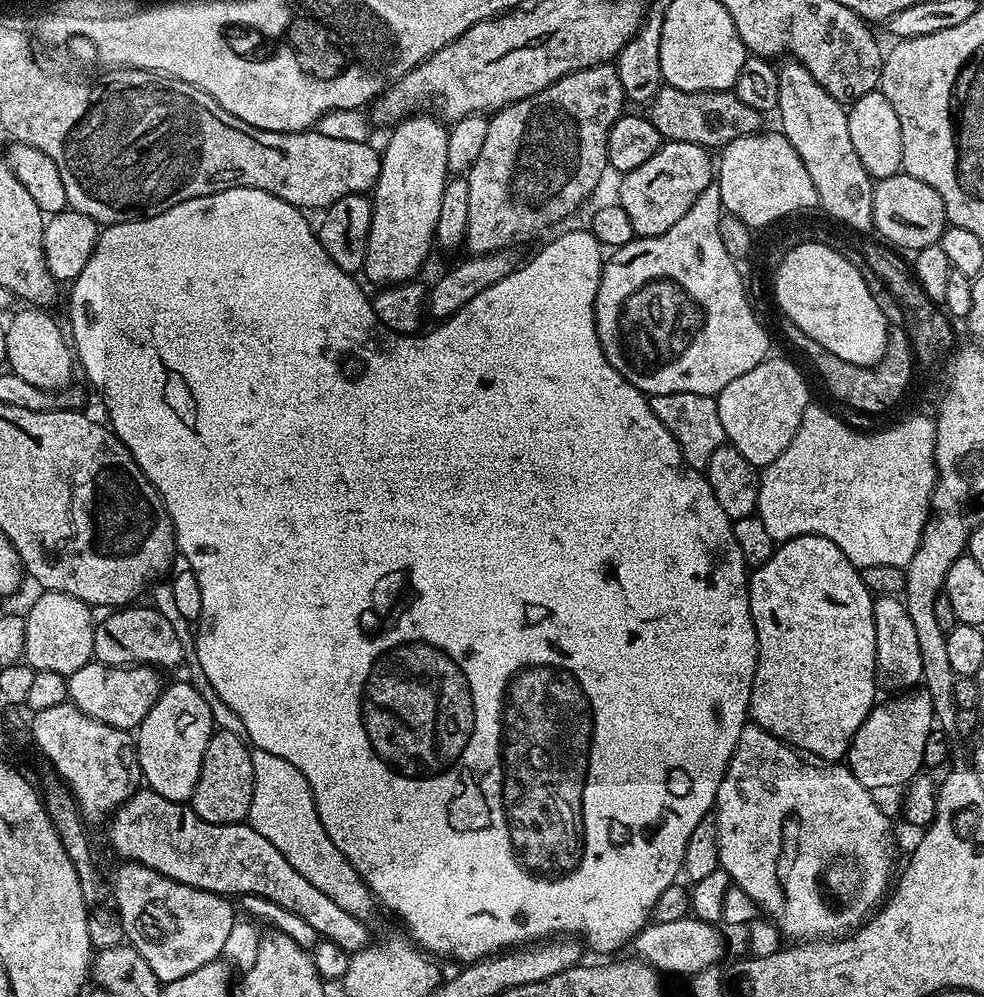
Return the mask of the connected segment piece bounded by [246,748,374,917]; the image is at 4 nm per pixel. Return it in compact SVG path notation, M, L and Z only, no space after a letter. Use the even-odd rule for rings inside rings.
M252 748L254 762L254 798L250 798L250 810L246 823L266 842L272 843L281 852L282 858L310 882L310 886L318 886L322 894L327 894L337 906L342 906L350 914L363 917L364 911L374 904L372 891L364 885L364 879L350 866L348 859L330 842L330 834L322 826L318 818L318 810L314 806L314 798L306 778L286 762L286 758L278 758L278 754L270 754L261 748Z

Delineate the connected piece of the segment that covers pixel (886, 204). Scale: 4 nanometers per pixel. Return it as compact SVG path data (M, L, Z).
M897 174L875 181L872 190L872 223L875 231L880 231L885 236L881 237L889 245L900 250L919 250L939 244L940 235L948 224L948 215L934 186L926 186L926 182L918 182L918 178L913 176Z

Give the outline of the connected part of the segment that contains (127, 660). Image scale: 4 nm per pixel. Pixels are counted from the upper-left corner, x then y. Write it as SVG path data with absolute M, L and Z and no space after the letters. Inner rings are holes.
M121 606L109 611L104 621L99 621L94 630L93 657L101 664L114 668L122 668L134 664L147 664L157 669L178 669L183 665L181 643L174 634L173 627L166 622L159 611L153 606L136 608L137 606Z

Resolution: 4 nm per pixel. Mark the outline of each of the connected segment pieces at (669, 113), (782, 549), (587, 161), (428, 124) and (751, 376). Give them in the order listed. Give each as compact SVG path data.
M661 86L647 102L646 115L648 121L654 126L654 130L658 130L658 134L665 141L700 144L709 150L723 149L724 145L734 142L734 138L750 136L753 132L761 131L762 128L762 124L760 124L762 113L758 110L750 110L750 106L746 106L746 102L742 102L742 98L738 98L735 91L732 90L727 92L687 92Z
M795 536L793 540L783 541L773 552L772 557L763 566L751 573L748 582L748 597L750 598L750 614L756 631L756 645L758 646L758 658L754 670L754 682L750 694L751 723L762 726L770 734L774 734L785 744L791 744L793 748L820 762L840 762L848 755L848 748L852 739L858 733L863 720L871 714L873 705L877 703L878 685L876 683L876 643L874 642L874 610L872 602L874 596L863 584L861 569L855 568L830 542L821 536Z
M609 62L595 64L589 68L580 68L576 72L566 74L562 78L558 78L558 82L546 86L546 90L542 90L530 98L522 98L518 102L508 104L495 113L488 122L486 143L482 145L482 154L478 154L478 158L466 173L466 179L470 186L470 214L468 215L468 225L464 235L464 244L466 248L469 248L469 253L485 256L488 252L502 252L511 249L513 247L511 244L520 244L523 240L530 239L535 232L544 232L551 224L566 219L568 215L571 217L577 211L579 205L591 194L595 186L598 185L598 178L601 177L602 170L606 169L608 165L610 126L614 126L614 122L618 122L618 118L625 115L626 108L624 108L624 104L626 105L626 97L619 77L619 70L615 63Z
M413 114L406 120L401 120L399 124L391 129L392 132L388 136L388 145L382 148L382 155L380 157L380 173L376 179L376 187L374 195L371 197L372 204L372 225L370 226L370 238L366 246L366 262L364 263L363 275L368 276L368 280L375 286L391 286L393 284L405 284L408 280L415 280L421 274L420 267L428 260L428 251L434 248L434 241L436 239L436 227L438 226L438 214L442 207L442 194L444 193L444 186L449 179L450 173L448 170L448 159L446 158L446 142L448 141L448 128L443 119L437 118L432 114Z
M775 358L764 360L754 366L754 370L746 370L742 378L734 378L734 382L730 382L730 386L723 388L716 397L718 418L722 422L725 441L736 448L738 454L742 454L742 458L746 458L746 462L753 464L757 470L762 470L767 464L774 462L774 458L778 458L778 454L782 454L782 450L790 446L790 438L794 438L798 422L802 422L802 410L806 410L809 402L808 384L804 381L803 374L790 361Z

